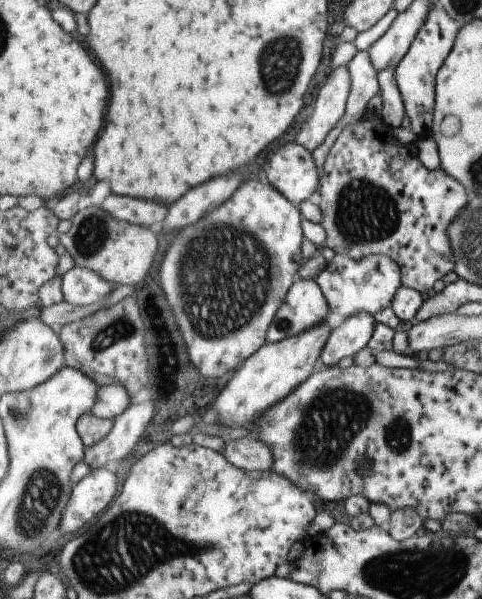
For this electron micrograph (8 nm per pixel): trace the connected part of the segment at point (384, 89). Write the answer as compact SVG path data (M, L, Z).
M385 67L383 71L376 74L376 78L381 100L380 120L392 129L398 129L404 115L404 107L393 79L394 68Z

